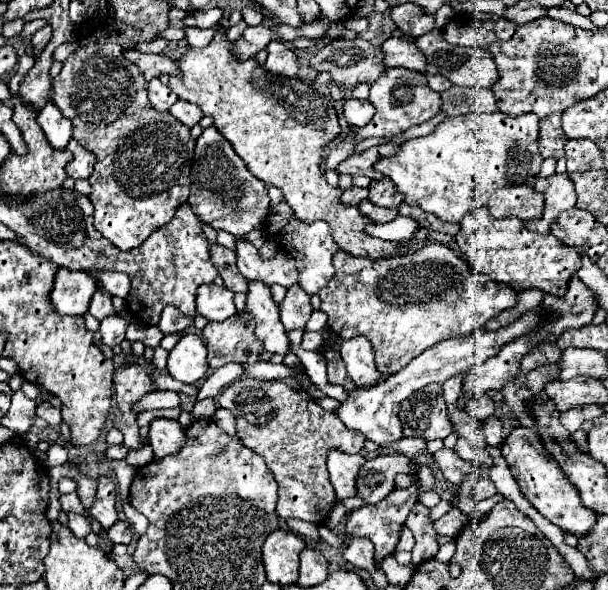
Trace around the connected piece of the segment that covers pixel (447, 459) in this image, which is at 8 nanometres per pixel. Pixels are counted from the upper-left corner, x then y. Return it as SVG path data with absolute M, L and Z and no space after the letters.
M441 448L441 450L437 450L437 452L433 454L433 460L435 460L435 464L441 468L441 472L445 474L445 478L447 478L449 482L457 484L457 486L463 484L465 476L471 476L471 474L479 476L479 466L475 466L475 464L459 458L453 450Z

